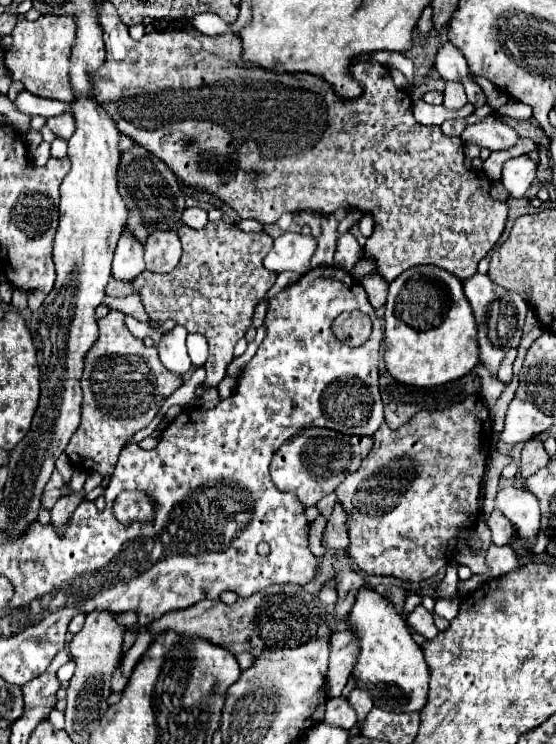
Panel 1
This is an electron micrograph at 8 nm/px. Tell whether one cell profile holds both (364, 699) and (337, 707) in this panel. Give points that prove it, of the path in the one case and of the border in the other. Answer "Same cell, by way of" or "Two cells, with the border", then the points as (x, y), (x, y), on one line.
Two cells, with the border (347, 698), (347, 701), (351, 703), (351, 705), (354, 707), (357, 717), (359, 718), (359, 721)

